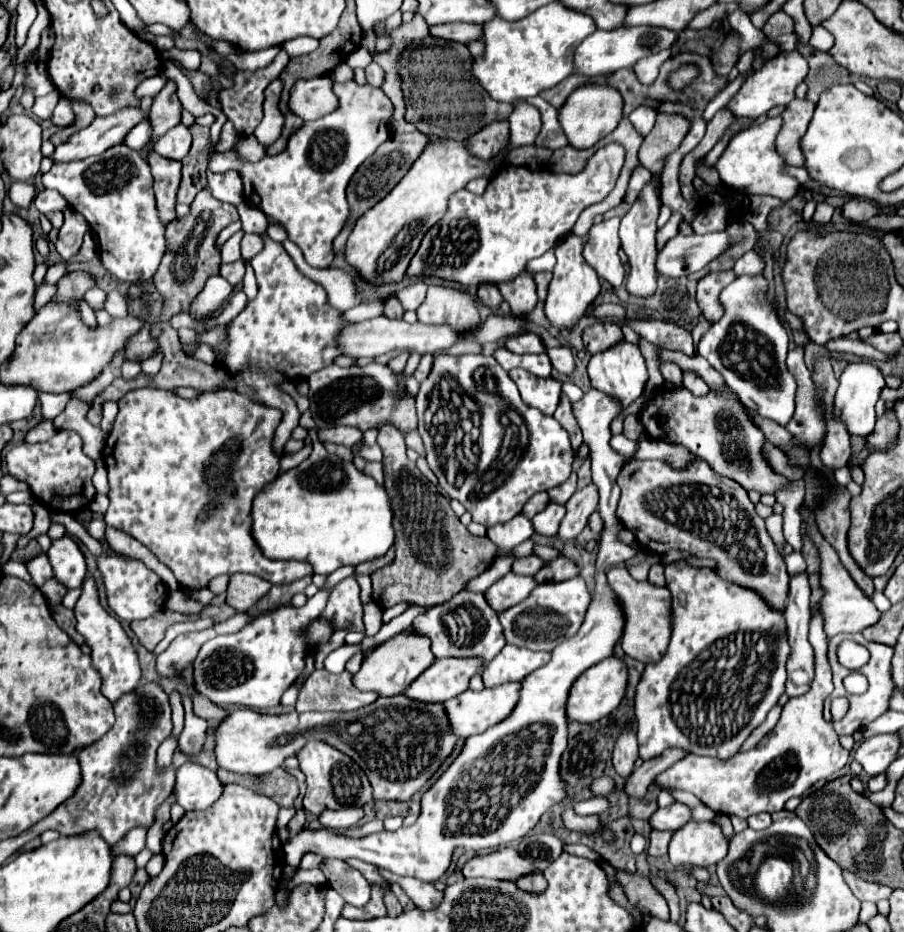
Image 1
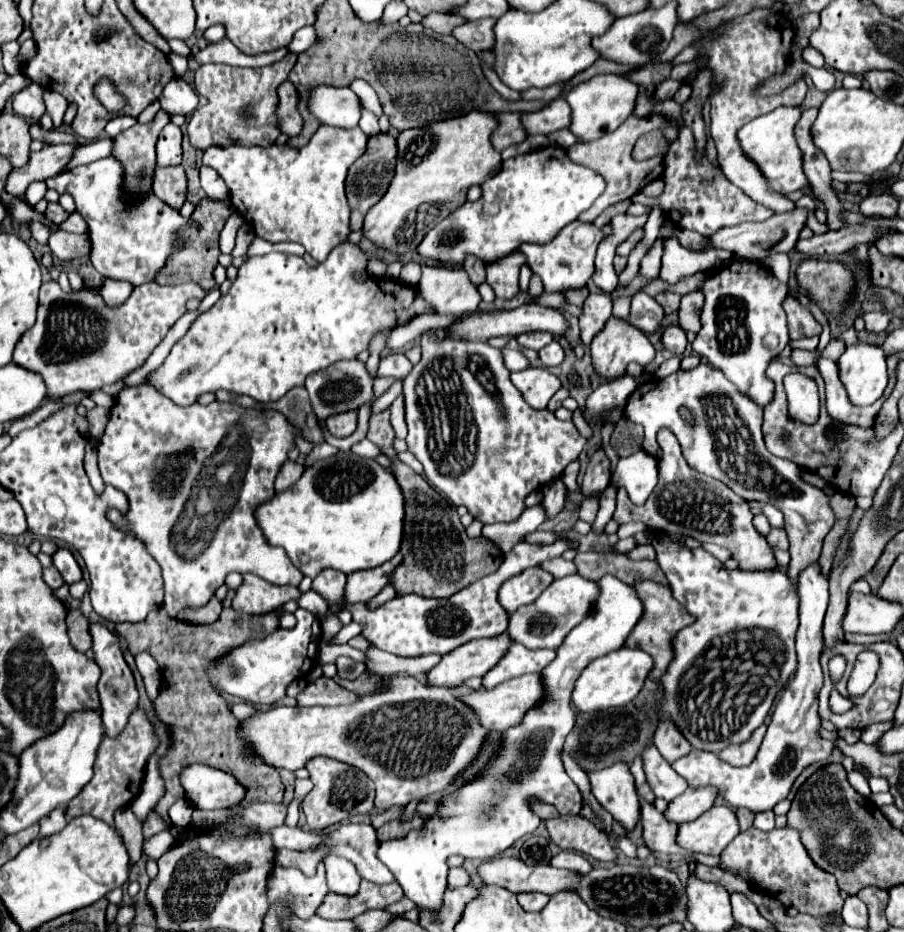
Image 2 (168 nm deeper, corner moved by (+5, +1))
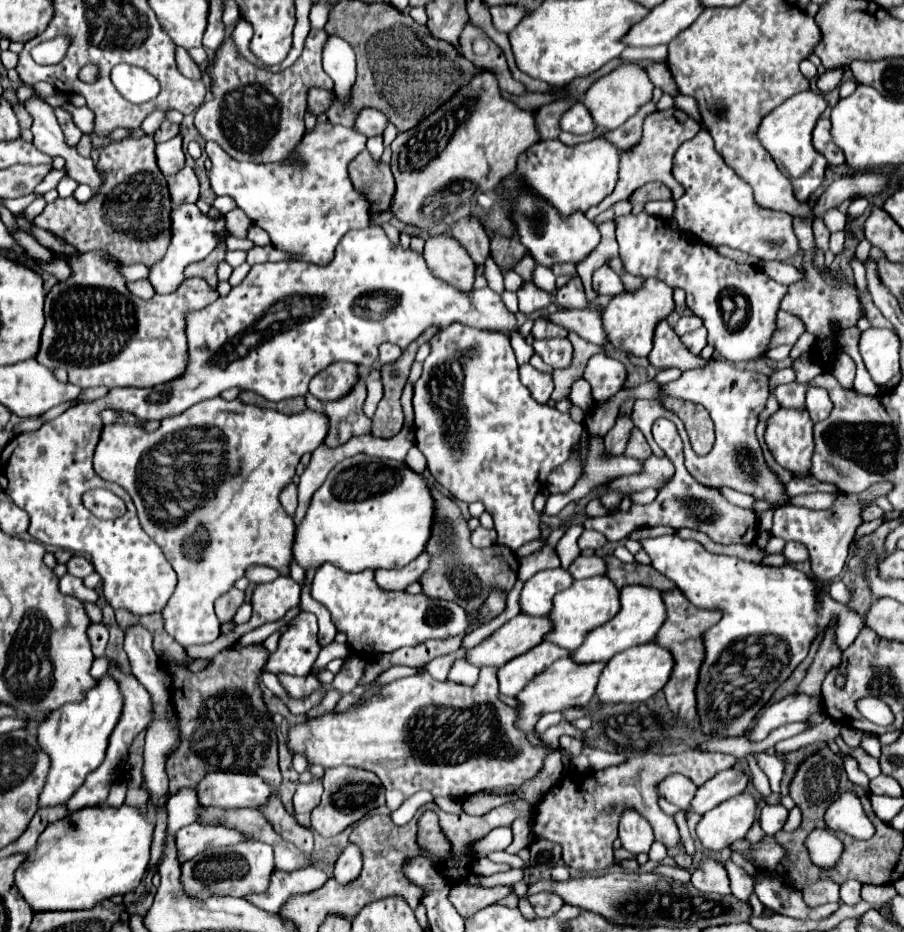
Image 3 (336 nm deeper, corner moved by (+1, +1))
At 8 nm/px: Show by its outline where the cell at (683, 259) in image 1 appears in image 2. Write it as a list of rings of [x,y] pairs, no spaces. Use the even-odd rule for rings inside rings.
[[[794,208],[792,212],[774,214],[772,218],[764,220],[764,222],[744,222],[740,226],[722,228],[720,232],[716,232],[712,236],[712,244],[716,248],[728,250],[728,252],[738,254],[738,256],[748,258],[748,260],[762,260],[762,258],[766,258],[770,254],[778,254],[778,252],[788,254],[794,248],[800,230],[806,226],[806,220],[808,220],[808,210],[806,208]]]

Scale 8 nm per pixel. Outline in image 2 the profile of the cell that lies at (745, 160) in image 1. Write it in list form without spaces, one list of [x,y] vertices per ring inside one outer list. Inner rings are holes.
[[[798,106],[776,108],[760,118],[754,118],[738,132],[744,152],[760,166],[762,174],[768,178],[770,188],[782,194],[790,194],[794,190],[802,190],[808,186],[808,180],[802,170],[802,150],[798,148],[794,138],[794,126],[800,120],[800,116],[802,116],[802,110]]]

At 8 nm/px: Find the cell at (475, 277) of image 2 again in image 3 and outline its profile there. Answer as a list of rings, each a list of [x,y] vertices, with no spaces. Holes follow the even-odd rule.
[[[458,220],[452,230],[452,236],[466,248],[476,266],[484,266],[490,256],[490,236],[484,232],[484,228],[480,228],[480,224],[476,224],[476,220]]]

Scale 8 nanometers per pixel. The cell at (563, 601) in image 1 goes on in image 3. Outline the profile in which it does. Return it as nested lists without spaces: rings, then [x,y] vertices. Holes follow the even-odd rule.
[[[606,576],[574,580],[570,588],[566,588],[566,590],[562,590],[554,596],[554,606],[548,614],[548,620],[552,622],[552,628],[544,636],[544,640],[554,642],[562,648],[568,648],[570,652],[576,650],[576,646],[584,640],[586,632],[590,632],[592,628],[598,628],[600,624],[608,622],[608,618],[612,618],[618,612],[618,608],[620,608],[618,596],[620,596],[618,588]]]

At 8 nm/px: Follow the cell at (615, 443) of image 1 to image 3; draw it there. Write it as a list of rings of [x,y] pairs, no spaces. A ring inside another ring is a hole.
[[[450,324],[448,328],[440,330],[434,334],[434,338],[430,340],[430,356],[424,360],[424,370],[422,370],[422,376],[414,382],[414,398],[412,398],[412,404],[414,404],[414,434],[416,434],[416,446],[418,450],[426,456],[428,460],[428,470],[430,474],[434,476],[434,480],[438,484],[442,484],[456,500],[462,500],[466,504],[470,502],[482,502],[486,506],[486,512],[494,518],[494,526],[496,526],[496,532],[498,532],[498,542],[512,548],[514,552],[532,542],[532,540],[538,540],[542,536],[540,532],[540,514],[534,510],[532,506],[532,500],[534,496],[538,494],[538,490],[544,488],[546,484],[546,478],[550,476],[550,472],[558,466],[562,466],[564,462],[568,462],[574,454],[576,454],[576,446],[580,444],[582,440],[582,424],[576,424],[570,414],[562,414],[558,412],[556,408],[550,408],[550,406],[542,406],[538,404],[526,386],[522,386],[522,382],[518,380],[518,364],[516,364],[516,358],[514,358],[514,352],[512,352],[512,346],[510,346],[510,338],[502,332],[488,332],[488,330],[478,330],[478,328],[472,328],[472,326],[464,326],[464,324]],[[460,356],[460,364],[462,364],[462,372],[464,372],[464,380],[458,384],[460,388],[456,390],[456,384],[454,380],[450,378],[450,364],[452,360]]]

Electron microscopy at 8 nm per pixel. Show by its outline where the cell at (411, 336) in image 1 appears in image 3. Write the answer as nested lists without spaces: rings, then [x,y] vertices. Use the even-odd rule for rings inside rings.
[[[558,310],[552,314],[544,314],[544,320],[560,324],[568,332],[576,332],[580,338],[602,346],[606,342],[602,330],[602,318],[592,310]]]

